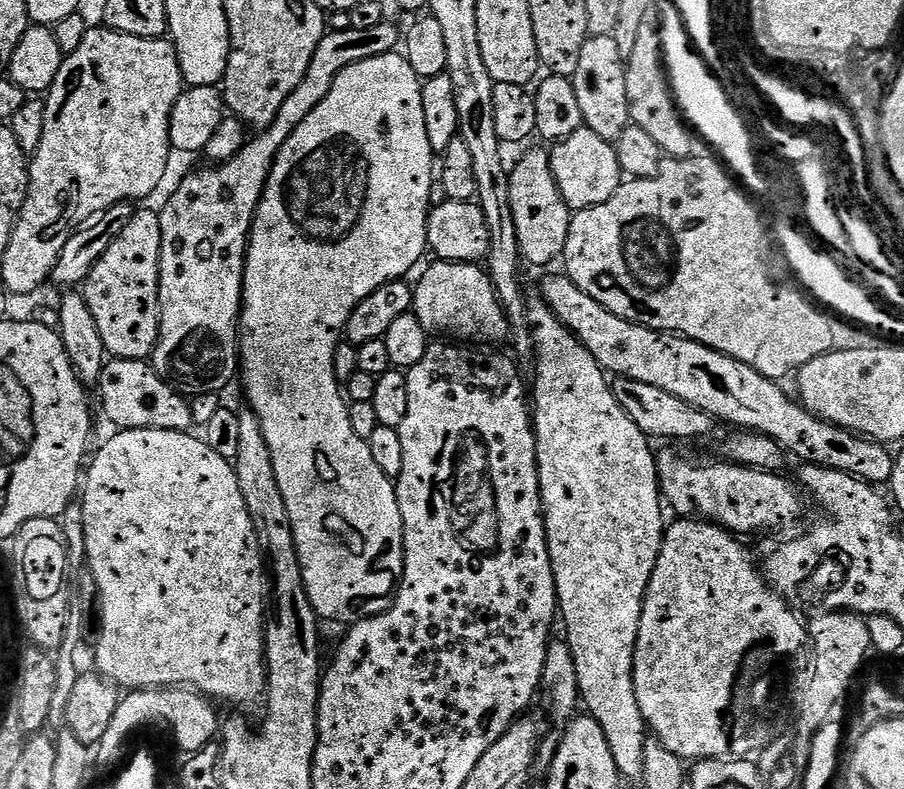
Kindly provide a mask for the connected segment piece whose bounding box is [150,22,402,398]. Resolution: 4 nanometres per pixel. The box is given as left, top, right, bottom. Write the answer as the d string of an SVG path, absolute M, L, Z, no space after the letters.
M385 22L382 24L379 24L378 26L370 26L370 30L354 30L353 28L347 28L346 30L338 30L337 32L328 30L325 31L324 37L322 38L322 42L318 42L318 50L314 50L314 58L310 58L310 66L306 70L306 74L302 78L302 82L298 82L298 86L292 93L290 94L290 98L286 98L286 102L282 102L282 110L278 110L278 114L274 118L274 122L272 125L268 128L265 128L263 130L257 131L255 133L256 136L247 141L245 143L245 146L238 155L236 155L234 158L230 158L229 160L225 160L223 162L217 163L215 166L208 166L212 168L200 168L197 170L197 172L192 172L189 174L188 177L185 178L184 181L181 182L180 185L177 186L176 189L172 192L172 197L169 198L168 201L165 202L164 208L161 207L159 209L160 213L160 225L162 226L162 254L160 255L160 289L158 290L158 298L160 299L160 333L158 334L158 340L156 342L156 348L154 351L152 351L152 355L150 357L150 363L152 366L152 369L154 369L155 372L160 375L160 377L163 378L163 380L168 381L168 384L171 386L171 388L175 388L178 392L183 392L185 397L191 398L193 396L197 396L198 394L206 394L207 392L215 392L217 394L223 393L223 388L227 386L228 383L231 382L232 379L237 379L238 376L238 325L240 322L240 305L242 303L242 289L244 287L244 258L248 255L248 237L252 235L252 220L256 216L256 208L258 205L260 205L260 199L262 198L262 194L264 193L264 188L266 185L268 185L268 175L270 174L270 170L272 169L272 162L276 159L276 156L280 151L282 150L282 146L286 142L286 138L290 138L290 134L294 134L294 130L298 126L302 126L302 122L306 122L306 118L308 115L314 110L314 106L318 106L318 102L322 102L322 98L326 98L326 94L330 94L330 86L334 86L334 82L338 78L338 74L342 70L346 70L346 66L354 66L358 62L366 62L366 58L378 58L379 56L384 56L387 52L396 52L397 49L401 47L402 44L402 32L401 29L396 29L397 25L392 22Z

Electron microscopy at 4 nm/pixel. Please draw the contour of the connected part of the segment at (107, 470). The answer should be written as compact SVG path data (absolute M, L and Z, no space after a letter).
M125 428L115 433L96 452L96 457L91 457L86 468L86 475L82 480L82 503L85 516L85 542L87 567L96 580L98 593L98 613L100 612L100 641L96 644L95 671L99 672L106 680L124 690L138 688L163 688L165 686L191 686L195 691L211 698L213 701L225 700L228 704L252 704L256 699L263 697L266 692L266 665L264 663L264 617L266 615L266 565L260 551L258 534L254 530L254 522L246 510L246 502L242 498L242 490L238 490L238 478L233 461L222 458L222 454L214 454L210 446L199 435L192 436L191 431L175 432L174 430L162 430L161 428Z

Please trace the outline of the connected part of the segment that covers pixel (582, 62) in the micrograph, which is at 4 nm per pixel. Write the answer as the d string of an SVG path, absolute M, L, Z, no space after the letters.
M589 36L578 58L578 70L570 78L578 107L582 109L584 127L594 130L598 138L616 141L631 121L630 106L626 98L626 61L611 36Z

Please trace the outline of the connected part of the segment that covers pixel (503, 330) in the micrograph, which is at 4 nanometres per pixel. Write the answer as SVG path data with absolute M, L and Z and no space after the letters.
M449 260L432 262L421 274L420 281L415 281L411 311L436 338L451 338L476 346L500 346L510 336L510 325L492 280L480 264L451 264Z

